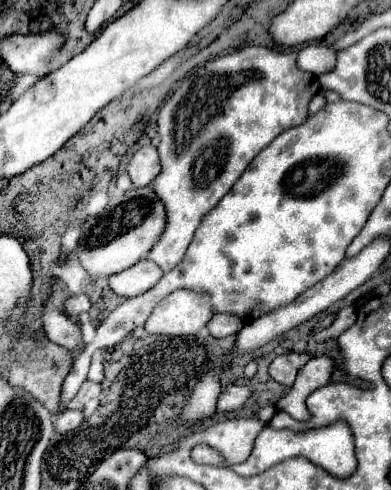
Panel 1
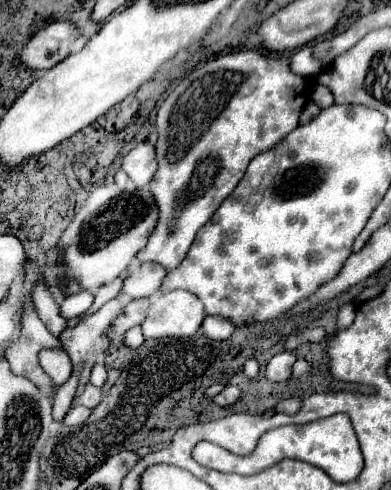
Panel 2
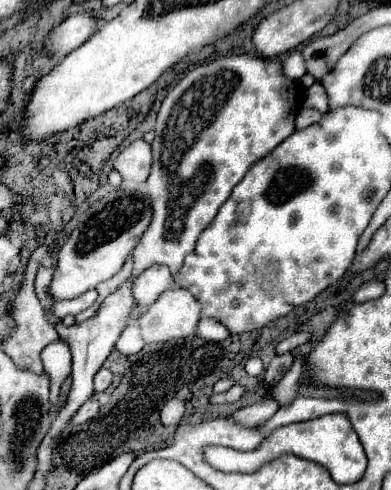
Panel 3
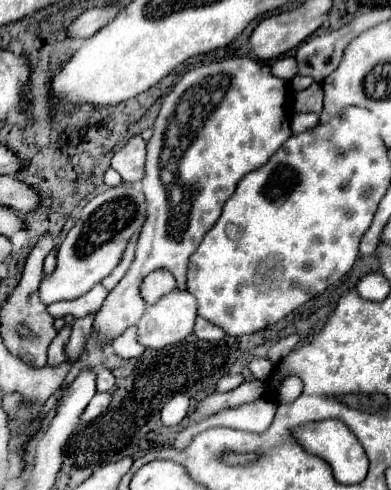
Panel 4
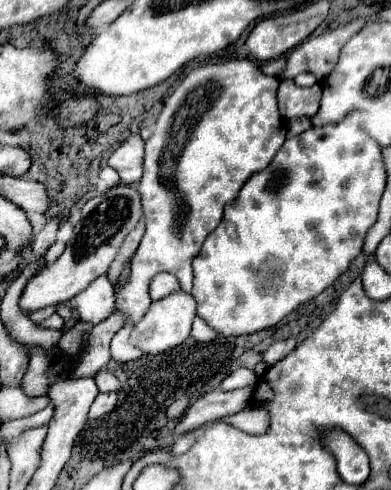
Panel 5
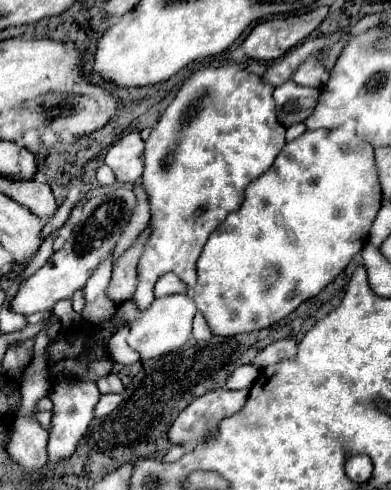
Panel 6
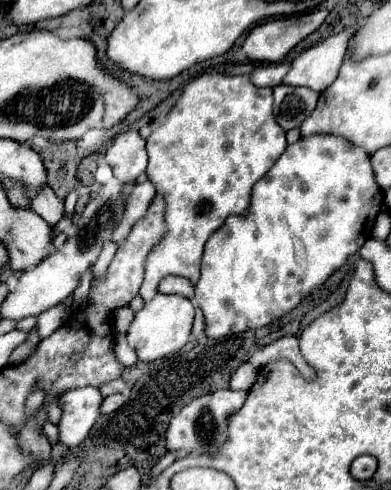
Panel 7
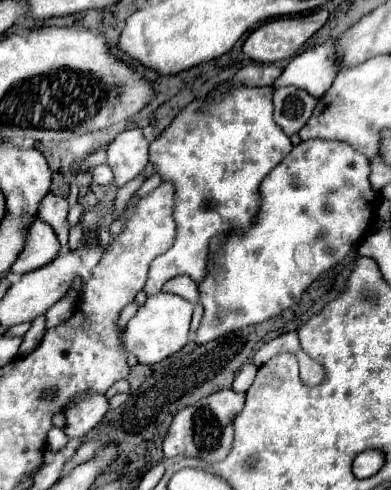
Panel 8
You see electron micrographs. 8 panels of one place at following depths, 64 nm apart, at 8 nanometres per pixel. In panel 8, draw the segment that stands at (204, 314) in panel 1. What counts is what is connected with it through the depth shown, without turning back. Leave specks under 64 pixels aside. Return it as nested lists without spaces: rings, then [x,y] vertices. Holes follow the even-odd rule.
[[[170,292],[148,296],[148,300],[138,308],[136,316],[132,316],[130,322],[126,324],[122,332],[122,344],[130,354],[134,354],[140,360],[140,364],[162,362],[164,358],[176,354],[188,342],[192,310],[194,310],[192,302]]]

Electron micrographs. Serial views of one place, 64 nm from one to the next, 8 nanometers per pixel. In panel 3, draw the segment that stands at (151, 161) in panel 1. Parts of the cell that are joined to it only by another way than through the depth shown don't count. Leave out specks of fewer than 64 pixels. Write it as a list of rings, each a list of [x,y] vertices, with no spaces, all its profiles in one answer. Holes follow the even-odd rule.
[[[138,138],[118,154],[118,158],[114,160],[114,168],[122,174],[124,180],[142,184],[148,178],[148,172],[152,166],[150,160],[152,160],[150,144]]]

